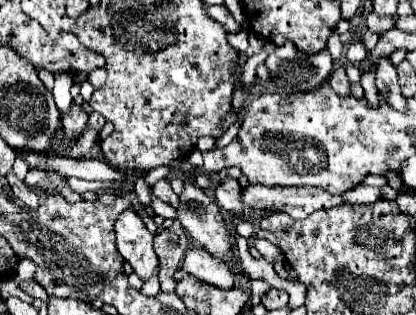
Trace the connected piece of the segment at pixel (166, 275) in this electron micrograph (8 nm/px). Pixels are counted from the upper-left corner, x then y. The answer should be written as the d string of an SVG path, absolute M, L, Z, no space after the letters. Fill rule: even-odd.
M174 220L174 224L154 236L154 250L160 258L160 284L162 290L174 292L174 272L180 268L184 252L188 250L188 234L182 230L182 224Z

